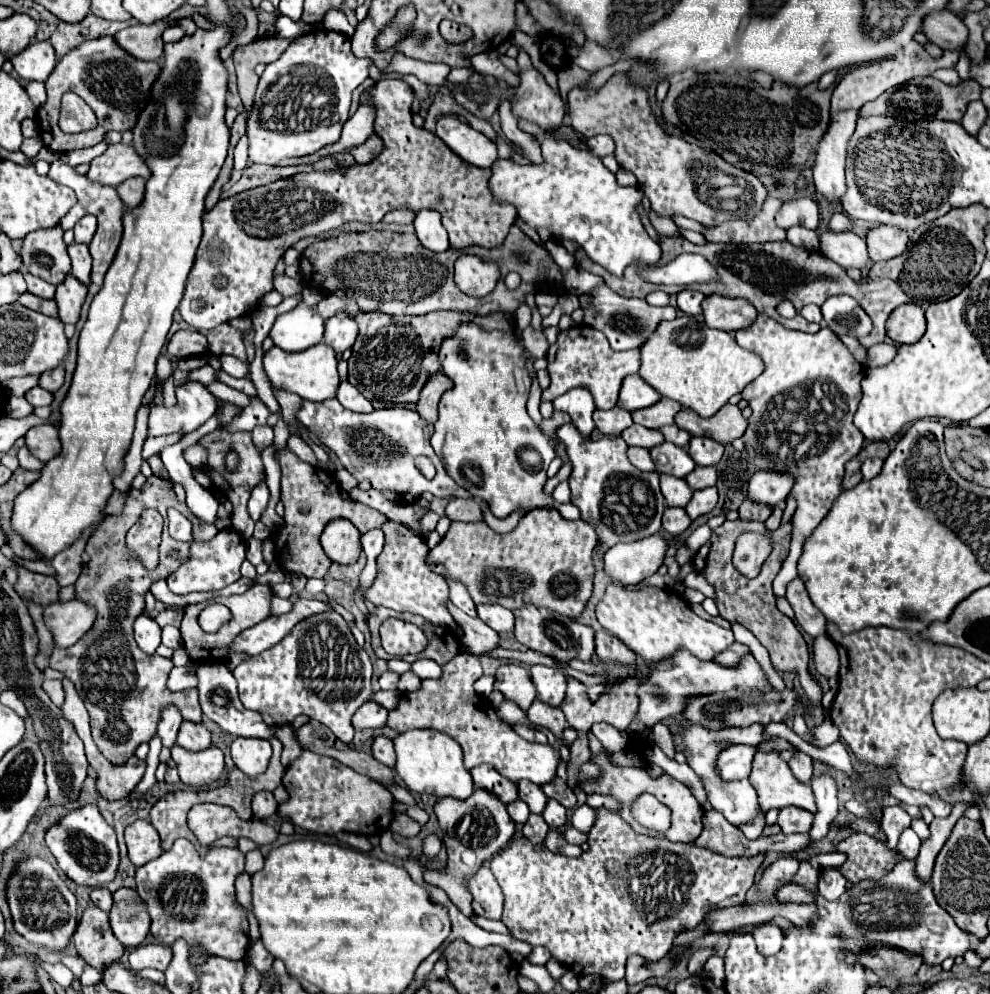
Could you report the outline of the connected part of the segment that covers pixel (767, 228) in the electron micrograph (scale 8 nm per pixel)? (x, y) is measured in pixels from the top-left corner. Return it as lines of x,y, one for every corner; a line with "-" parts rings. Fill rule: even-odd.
768,198
762,206
762,212
750,222
732,220
716,228
708,228
704,238
708,242
734,242
734,244
752,244
752,242
770,242
786,240
786,232
775,224
776,212
782,208
780,198

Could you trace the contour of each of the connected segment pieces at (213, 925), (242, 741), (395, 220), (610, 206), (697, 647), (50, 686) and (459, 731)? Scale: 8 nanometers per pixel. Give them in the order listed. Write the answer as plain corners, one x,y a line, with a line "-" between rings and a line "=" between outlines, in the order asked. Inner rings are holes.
178,838
172,850
136,868
136,890
152,918
150,932
158,944
184,938
188,946
200,944
204,954
240,960
246,954
248,920
236,908
234,880
244,870
244,854
238,848
210,848
202,858
194,844
=
234,738
230,750
234,764
250,778
264,774
272,756
270,742
262,738
=
394,210
387,213
382,222
385,224
408,225
412,224
414,218
415,214
411,210
=
546,138
542,156
542,164
524,166
510,160
496,160
488,184
494,198
516,206
518,218
530,228
546,228
552,238
576,242
592,262
618,278
632,264
656,266
660,262
662,248
648,236
636,210
644,198
638,186
618,186
614,174
598,156
588,150
578,150
568,142
=
612,582
606,588
604,598
596,606
596,618
604,630
624,642
644,662
660,662
674,656
680,648
702,660
714,660
716,654
726,650
732,642
732,630
718,626
712,620
704,620
692,612
690,604
674,594
656,586
648,586
640,592
624,590
622,584
=
44,680
44,686
42,688
48,692
50,700
56,706
62,706
64,704
64,686
62,686
60,680
=
460,652
456,658
452,658
444,666
442,678
424,680
420,690
402,694
398,708
390,712
388,726
394,728
396,732
406,732
414,728
434,728
438,732
452,736
464,750
466,770
472,770
474,766
480,766
480,764
490,764
504,778
512,782
518,782
524,778
536,784
550,782
550,778
556,776
558,752
550,744
538,744
538,742
528,742
520,738
510,724
502,722
496,716
490,702
480,698
472,688
472,684
480,676
482,676
482,666
478,656

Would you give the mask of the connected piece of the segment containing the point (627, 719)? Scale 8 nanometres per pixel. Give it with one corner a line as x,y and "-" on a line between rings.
566,676
568,678
568,690
566,690
566,698
564,698
564,702
560,704
560,708
562,708
562,712
566,714
566,720
568,720
568,724
578,732
578,734
586,734
590,728
592,728
592,724
596,724
596,722
608,722
608,724
612,724
612,726
616,726
618,730
622,730
622,732
626,732
626,728
632,724
632,720
636,718
636,714
638,714
638,708
640,708
640,698
638,698
638,688
640,688
640,684
638,684
638,676
636,678
626,678
624,682
620,680
616,686
614,684
610,684
608,686
608,690
606,690
606,694
602,694
598,700
590,700
588,698
588,692
586,692
586,686
580,682
580,680
576,680
576,678
572,678
572,676

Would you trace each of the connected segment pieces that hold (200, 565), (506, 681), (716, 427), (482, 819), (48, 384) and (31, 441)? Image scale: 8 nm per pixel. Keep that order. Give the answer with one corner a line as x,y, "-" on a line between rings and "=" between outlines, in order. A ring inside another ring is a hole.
220,530
210,542
192,542
190,558
184,562
170,578
166,578
168,588
178,594
190,594
190,592
208,592
208,590
220,590
240,578
240,564
246,558
246,544
244,538
236,530
=
518,664
500,666
498,672
496,672
494,688
500,690
506,700
516,702
522,710
528,710
530,704
536,700
534,684
530,682
528,670
524,670
=
734,404
722,406
712,418
700,418
694,410
680,410
674,420
678,428
688,430
692,436
710,436
722,444
740,438
746,430
746,418
=
476,788
474,794
466,800
440,798
434,806
434,814
442,828
442,840
448,850
448,864
442,870
424,870
424,880
442,888
448,898
466,914
472,914
472,894
468,890
468,880
476,874
478,866
484,860
490,860
496,852
500,852
514,834
514,822
506,812
506,804
488,794
482,788
=
58,366
54,370
48,370
40,376
40,382
38,386
46,388
48,392
56,392
60,386
64,384
64,366
=
52,424
34,426
26,432
24,438
26,438
26,448
30,450
30,454
42,462
54,458
54,454
58,454
58,450
60,450
58,428

